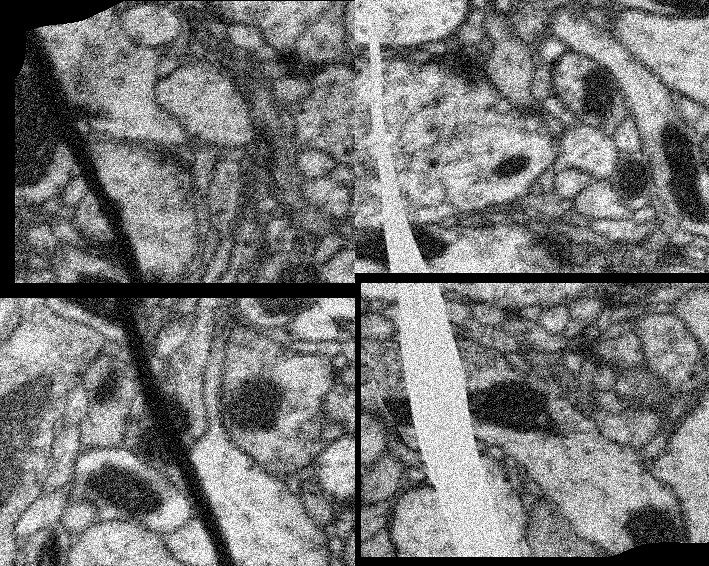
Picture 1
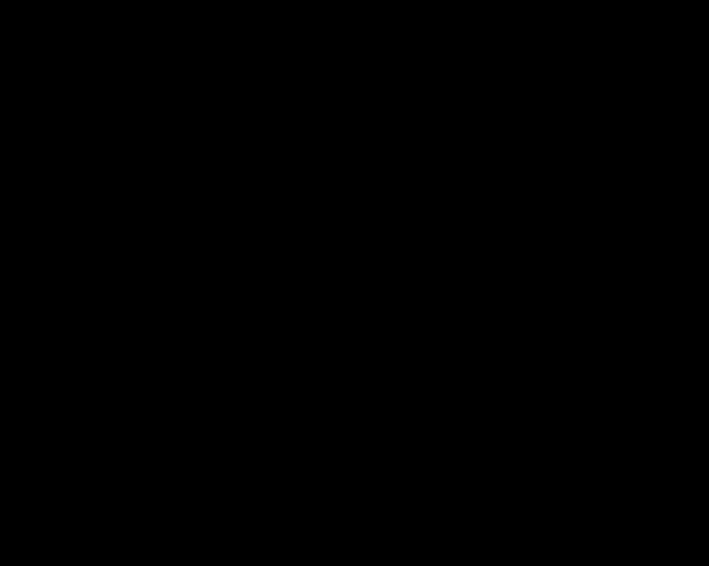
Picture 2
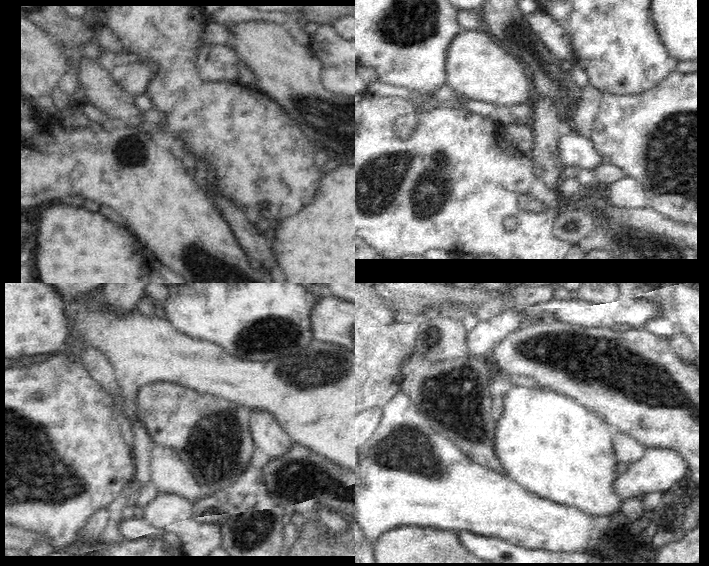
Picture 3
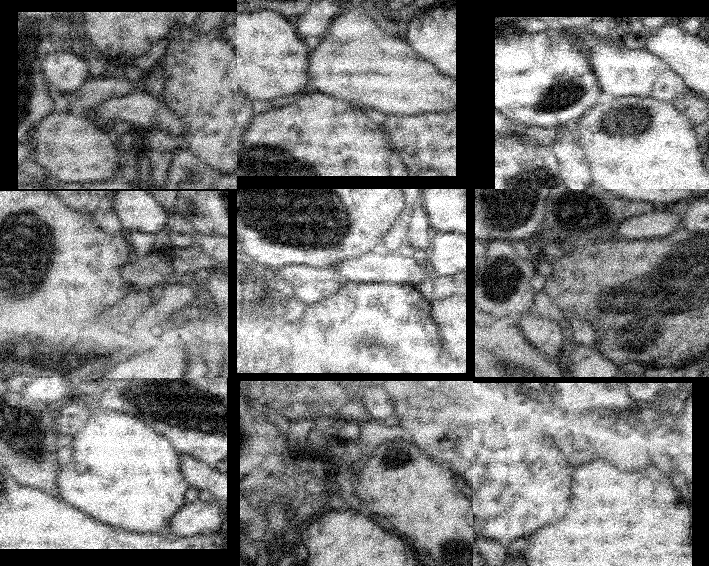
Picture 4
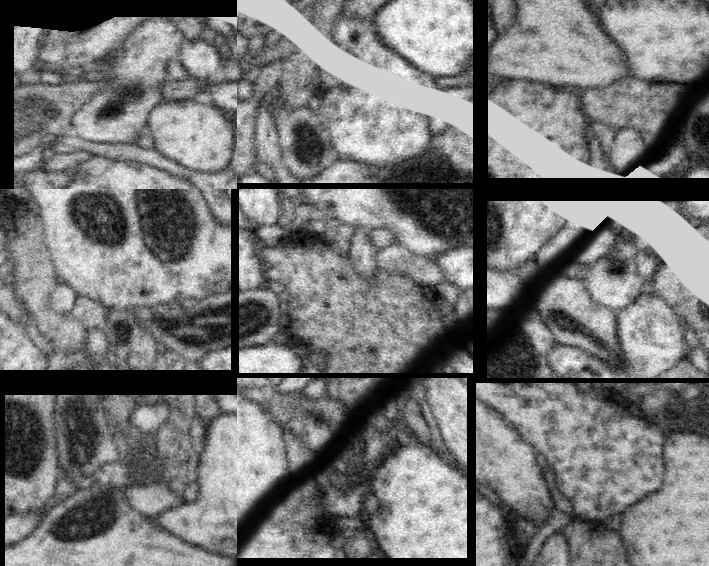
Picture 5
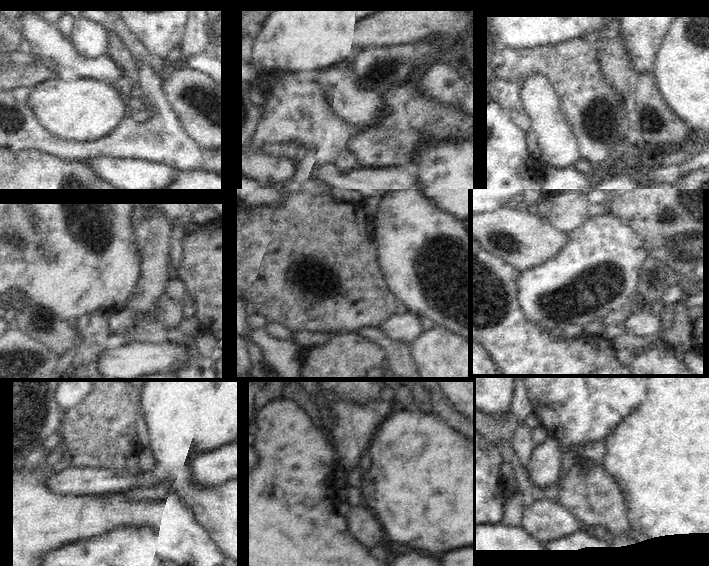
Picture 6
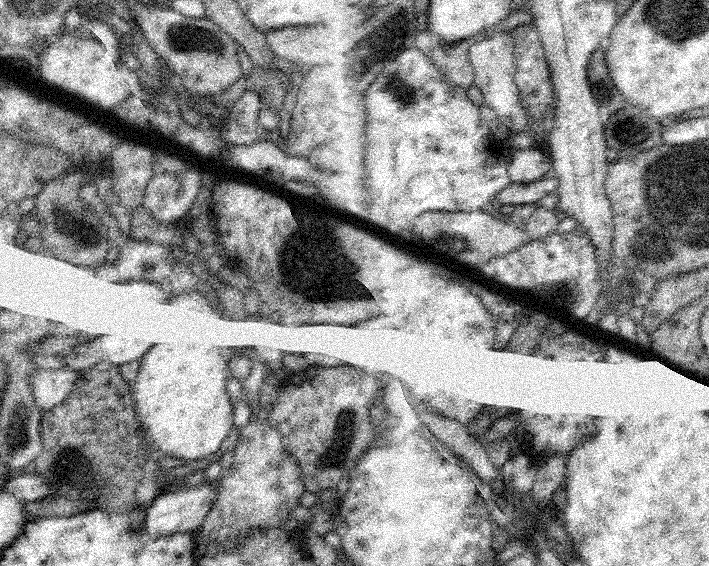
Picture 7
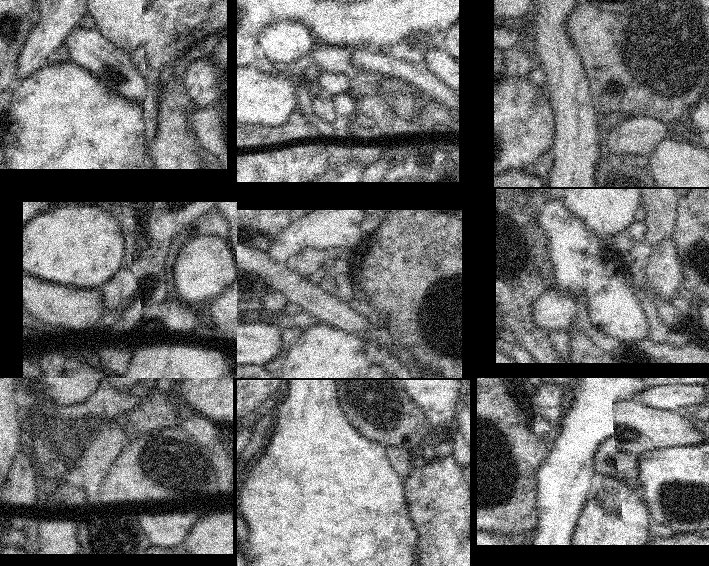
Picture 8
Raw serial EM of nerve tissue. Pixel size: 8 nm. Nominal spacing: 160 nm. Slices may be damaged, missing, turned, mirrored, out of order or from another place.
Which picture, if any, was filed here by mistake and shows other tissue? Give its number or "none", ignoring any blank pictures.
none

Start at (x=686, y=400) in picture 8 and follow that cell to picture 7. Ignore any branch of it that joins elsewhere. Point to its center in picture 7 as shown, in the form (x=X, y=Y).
(x=511, y=195)

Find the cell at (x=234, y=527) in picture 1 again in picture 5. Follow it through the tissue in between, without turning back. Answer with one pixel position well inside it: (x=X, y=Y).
(x=238, y=475)

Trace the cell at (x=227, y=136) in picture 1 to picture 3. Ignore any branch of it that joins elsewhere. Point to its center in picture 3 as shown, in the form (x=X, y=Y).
(x=477, y=68)

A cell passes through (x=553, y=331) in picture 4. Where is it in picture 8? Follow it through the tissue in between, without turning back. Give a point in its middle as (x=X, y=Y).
(x=694, y=487)

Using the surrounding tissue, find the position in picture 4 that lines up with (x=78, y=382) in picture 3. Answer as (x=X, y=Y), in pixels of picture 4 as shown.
(x=345, y=120)

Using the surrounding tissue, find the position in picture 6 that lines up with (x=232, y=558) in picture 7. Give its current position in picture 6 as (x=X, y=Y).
(x=257, y=527)

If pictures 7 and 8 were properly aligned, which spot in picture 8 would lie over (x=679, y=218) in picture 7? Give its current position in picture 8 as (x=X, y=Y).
(x=651, y=66)

